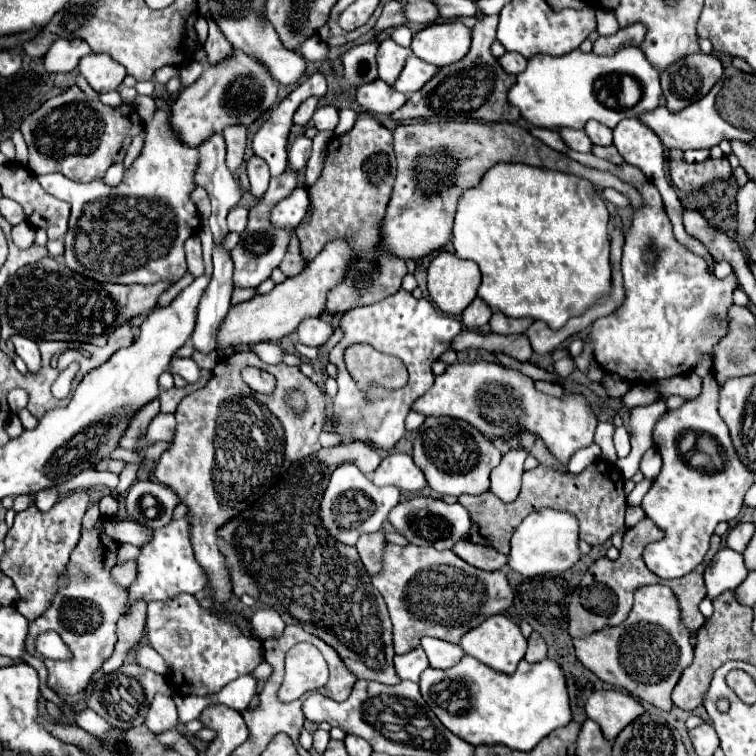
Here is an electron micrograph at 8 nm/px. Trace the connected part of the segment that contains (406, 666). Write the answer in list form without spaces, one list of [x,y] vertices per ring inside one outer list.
[[[416,648],[408,654],[396,654],[394,656],[394,668],[396,668],[396,674],[402,678],[402,680],[412,680],[412,682],[418,682],[420,680],[420,674],[428,668],[428,658],[424,654],[422,648]]]

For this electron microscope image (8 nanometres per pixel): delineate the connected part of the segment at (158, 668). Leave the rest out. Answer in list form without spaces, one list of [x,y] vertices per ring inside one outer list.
[[[138,644],[134,648],[134,658],[136,658],[136,664],[148,668],[148,670],[154,670],[162,676],[166,676],[166,666],[164,666],[164,660],[148,646],[148,644]]]

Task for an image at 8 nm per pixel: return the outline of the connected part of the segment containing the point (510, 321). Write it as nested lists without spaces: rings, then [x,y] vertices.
[[[494,312],[490,318],[490,328],[494,334],[524,334],[532,324],[532,318],[510,318],[502,312]]]

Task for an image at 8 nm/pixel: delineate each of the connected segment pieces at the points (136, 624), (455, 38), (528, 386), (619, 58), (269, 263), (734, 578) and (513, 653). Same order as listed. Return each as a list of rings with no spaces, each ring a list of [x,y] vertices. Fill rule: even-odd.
[[[128,602],[126,612],[118,620],[116,656],[110,656],[108,662],[104,662],[104,666],[102,666],[104,674],[112,674],[114,670],[118,670],[126,658],[126,652],[142,640],[144,620],[146,620],[146,604],[144,602]]]
[[[462,22],[432,24],[414,34],[410,48],[428,64],[448,66],[468,54],[470,28],[466,28]]]
[[[480,360],[474,364],[456,362],[456,364],[448,366],[446,372],[436,378],[436,382],[428,390],[428,394],[424,394],[422,398],[418,398],[412,404],[412,410],[420,412],[424,416],[450,416],[450,418],[464,420],[464,422],[472,424],[474,428],[478,428],[488,438],[514,438],[524,432],[530,432],[546,444],[546,448],[552,452],[552,456],[562,466],[568,466],[568,462],[576,450],[594,442],[594,430],[598,424],[598,420],[590,408],[590,402],[584,394],[566,394],[564,398],[548,396],[534,388],[534,380],[530,376],[526,376],[518,370],[506,368],[498,362],[486,362],[486,360]]]
[[[628,46],[614,56],[596,56],[584,54],[580,50],[568,52],[564,56],[546,56],[536,54],[528,60],[528,68],[518,74],[516,84],[508,90],[508,102],[520,110],[522,120],[540,128],[582,128],[588,120],[598,120],[614,128],[620,120],[640,116],[648,110],[658,108],[658,98],[662,94],[656,68],[644,58],[644,52],[636,46]],[[628,74],[636,78],[642,86],[642,98],[634,108],[608,106],[608,98],[616,96],[612,88],[612,78]]]
[[[286,170],[284,176],[270,180],[270,188],[266,190],[262,202],[250,210],[248,226],[242,232],[242,240],[234,248],[234,286],[236,288],[256,288],[264,280],[268,280],[270,272],[282,262],[290,234],[280,234],[280,230],[272,230],[272,224],[268,222],[268,210],[280,198],[286,198],[294,188],[296,188],[296,174],[292,174],[292,170]]]
[[[730,548],[718,550],[716,556],[712,558],[712,562],[708,564],[708,570],[704,572],[706,596],[710,600],[714,600],[728,590],[736,590],[736,586],[742,584],[746,574],[748,574],[748,570],[744,566],[742,554],[730,550]]]
[[[498,614],[466,632],[460,648],[492,670],[512,674],[526,654],[526,638],[510,618]]]

